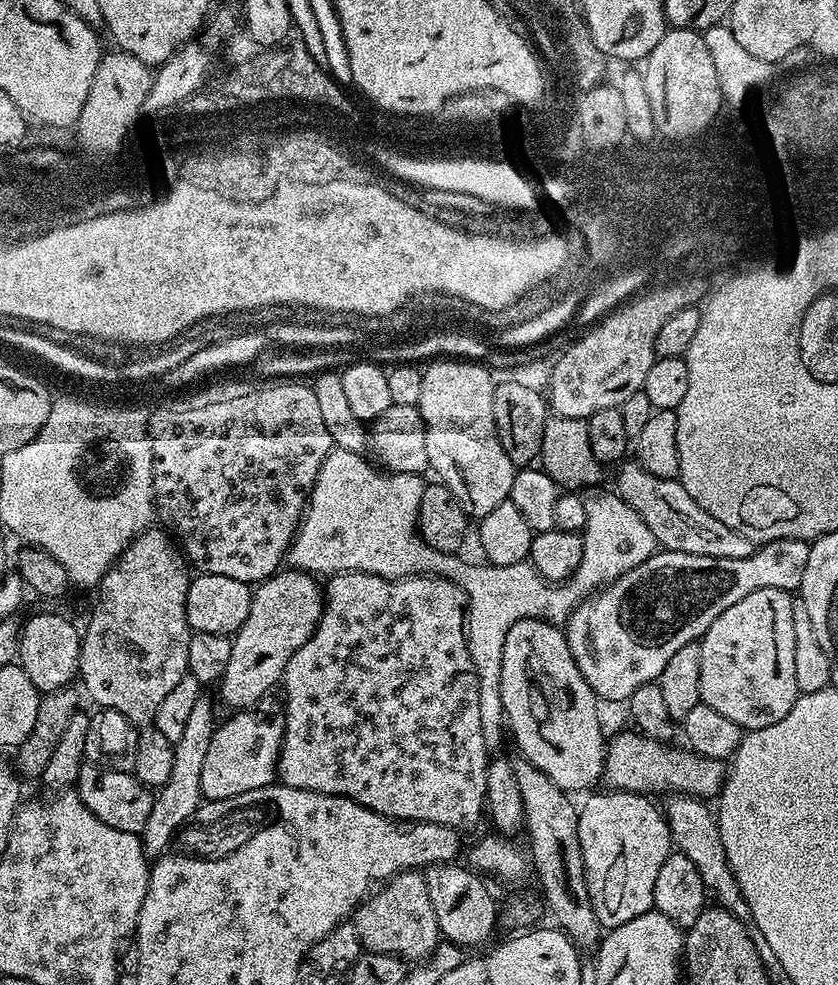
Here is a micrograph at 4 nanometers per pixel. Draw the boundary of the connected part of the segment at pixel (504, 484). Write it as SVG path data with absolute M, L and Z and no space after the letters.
M434 360L423 369L422 398L419 410L424 419L426 430L426 458L429 469L437 472L439 483L447 486L458 498L469 517L479 518L490 514L494 506L509 499L511 486L515 480L517 469L499 442L494 420L494 392L497 385L495 379L487 372L485 365L470 360Z

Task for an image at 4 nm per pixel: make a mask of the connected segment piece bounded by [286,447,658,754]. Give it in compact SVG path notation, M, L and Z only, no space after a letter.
M333 447L326 462L322 462L322 470L318 474L316 485L313 486L304 509L304 518L296 529L296 539L288 549L287 563L293 569L311 574L365 572L387 580L404 580L408 576L441 576L461 588L466 598L470 602L474 601L474 614L469 615L466 631L470 658L474 662L474 670L478 677L478 711L482 717L482 738L489 754L499 753L496 751L499 750L504 736L506 740L506 721L500 685L502 646L506 646L506 633L510 631L510 626L514 626L514 622L519 620L547 620L549 624L563 625L571 612L580 605L580 601L588 599L594 591L654 555L658 551L654 534L650 534L650 526L646 526L640 515L630 505L624 503L615 491L588 490L583 493L588 525L584 527L582 533L584 538L582 558L567 580L552 583L543 577L531 562L514 566L494 566L487 562L467 564L466 561L459 560L461 558L459 555L434 550L420 537L416 519L418 506L422 502L422 494L426 487L425 477L401 472L391 474L385 474L383 471L375 472L363 460L364 458L361 453Z

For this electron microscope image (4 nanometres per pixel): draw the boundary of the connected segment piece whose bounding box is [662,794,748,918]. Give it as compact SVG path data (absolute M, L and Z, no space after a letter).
M672 794L667 797L668 805L662 811L668 821L668 830L672 834L672 843L694 866L698 866L698 874L702 874L702 882L709 893L716 895L715 903L733 912L738 917L748 916L746 898L730 870L730 862L726 858L726 850L722 846L722 834L715 811L707 808L703 799L683 794Z

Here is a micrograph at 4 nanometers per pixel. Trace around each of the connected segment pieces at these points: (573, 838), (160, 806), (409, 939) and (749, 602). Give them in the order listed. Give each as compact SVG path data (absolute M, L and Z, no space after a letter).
M523 758L512 760L514 782L518 782L518 794L522 794L524 807L524 828L528 832L527 849L530 851L530 860L534 867L534 874L540 878L540 888L544 891L544 900L548 903L548 912L553 916L555 927L571 937L573 944L579 949L595 949L602 939L602 929L598 922L598 914L594 914L594 906L590 902L590 890L586 886L586 874L582 862L582 846L578 842L578 818L580 813L577 805L572 805L573 797L564 792L538 766Z
M199 698L194 702L194 708L187 716L186 728L179 741L174 745L173 770L169 780L155 793L156 801L150 810L150 818L146 821L142 833L144 851L149 857L156 858L167 853L168 843L176 836L176 831L184 823L191 821L202 804L202 765L206 763L206 750L210 750L210 738L216 733L218 719L212 704L206 698Z
M416 870L400 872L380 889L381 892L373 891L354 912L361 945L369 953L389 952L408 962L410 954L412 962L418 962L418 954L426 958L429 949L418 946L418 930L426 930L426 916L434 916L434 906L430 906L430 893L426 891L423 875Z
M773 588L754 590L754 594L746 594L746 598L742 598L742 602L734 602L734 606L730 606L730 610L722 610L722 614L718 614L718 618L714 618L714 622L710 622L710 626L698 641L702 660L701 701L706 706L710 706L710 710L718 710L718 714L730 718L730 722L734 722L741 730L765 728L766 726L774 726L774 722L782 722L782 718L786 718L786 714L790 714L790 710L796 705L796 699L802 695L798 690L798 681L794 674L794 610L792 602L793 597L782 590L774 590Z

